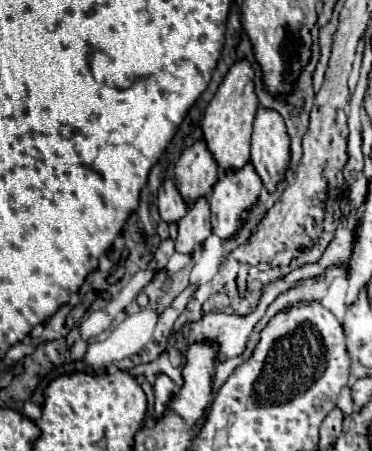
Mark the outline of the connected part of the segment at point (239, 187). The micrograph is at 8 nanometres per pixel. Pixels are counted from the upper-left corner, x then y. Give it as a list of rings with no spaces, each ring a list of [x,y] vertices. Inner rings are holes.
[[[251,162],[237,170],[237,174],[221,174],[207,196],[213,232],[223,240],[235,234],[239,228],[239,214],[257,202],[261,190],[261,178],[257,178],[257,170],[253,170]]]

